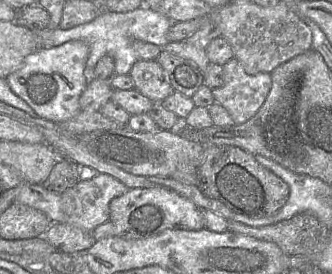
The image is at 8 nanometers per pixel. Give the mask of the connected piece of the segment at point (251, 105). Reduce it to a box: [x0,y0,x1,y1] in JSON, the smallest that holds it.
[212,57,272,125]

